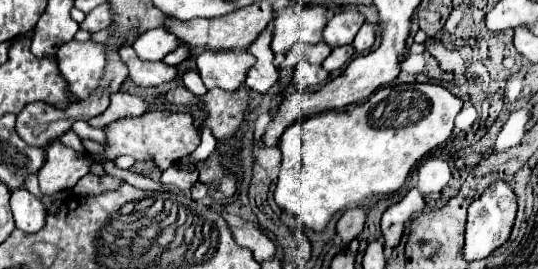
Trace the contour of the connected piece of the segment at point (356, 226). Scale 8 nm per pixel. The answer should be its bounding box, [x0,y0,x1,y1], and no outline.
[338,207,366,245]

